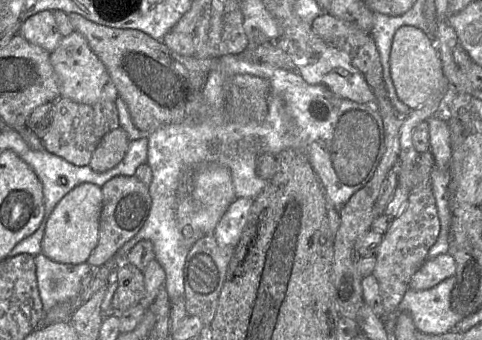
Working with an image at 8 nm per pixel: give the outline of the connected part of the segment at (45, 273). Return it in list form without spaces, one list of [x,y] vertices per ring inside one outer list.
[[[43,252],[35,255],[34,260],[44,313],[58,303],[75,299],[82,288],[83,278],[92,271],[87,262],[59,263],[49,259]]]

